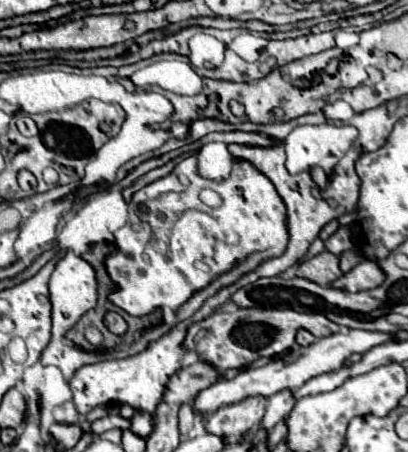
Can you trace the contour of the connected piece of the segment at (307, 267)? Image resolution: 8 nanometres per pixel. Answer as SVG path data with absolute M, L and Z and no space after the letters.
M322 251L316 257L300 263L296 269L296 275L310 279L318 285L330 285L342 277L342 271L338 267L338 257L332 255L330 251Z

